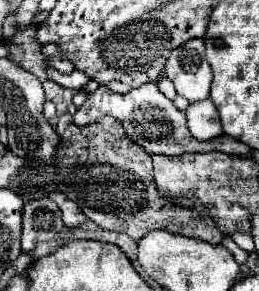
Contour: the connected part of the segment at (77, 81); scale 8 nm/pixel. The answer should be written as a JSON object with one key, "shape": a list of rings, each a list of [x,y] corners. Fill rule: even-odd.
{"shape":[[[51,70],[51,72],[47,72],[47,76],[53,82],[57,82],[65,88],[73,88],[73,90],[79,90],[81,86],[85,86],[89,82],[89,78],[85,78],[85,74],[81,74],[79,70],[74,70],[71,74],[62,74],[57,70]]]}

